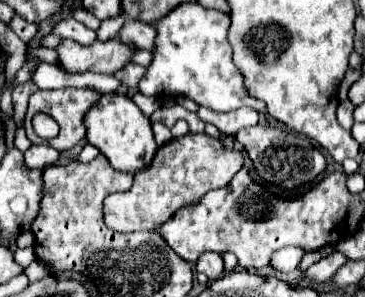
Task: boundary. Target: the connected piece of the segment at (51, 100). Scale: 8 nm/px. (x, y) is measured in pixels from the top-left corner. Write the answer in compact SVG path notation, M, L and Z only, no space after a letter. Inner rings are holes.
M61 88L61 90L39 90L39 92L35 92L35 94L29 98L24 119L24 128L27 138L29 138L33 144L45 142L45 144L53 146L53 148L59 150L59 152L71 150L73 146L77 146L77 144L85 138L85 124L83 124L83 118L85 118L85 114L89 112L89 108L93 108L93 104L99 102L99 98L101 98L101 94L99 94L95 88ZM37 112L49 114L49 116L59 124L59 136L57 136L57 138L53 138L53 140L41 140L41 138L33 132L31 118L33 118Z

